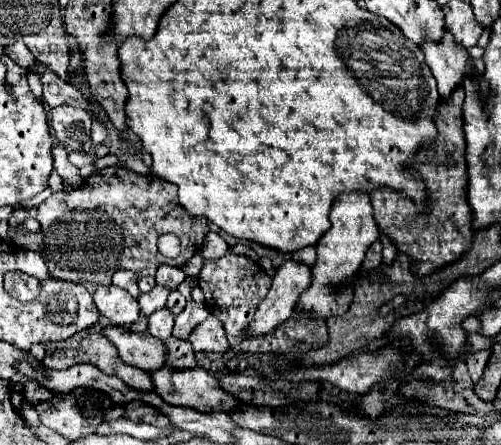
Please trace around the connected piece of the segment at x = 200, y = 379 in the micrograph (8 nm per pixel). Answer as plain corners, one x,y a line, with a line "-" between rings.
163,364
161,368
149,372
153,384
155,384
155,392
167,402
167,404
173,404
173,406
187,406
187,408
195,408
199,412
209,412
209,410
229,410
229,408
235,408
237,404
241,404
237,398
229,396
219,380
209,374
207,370
203,370
201,366
195,366
195,368
171,368
169,364

